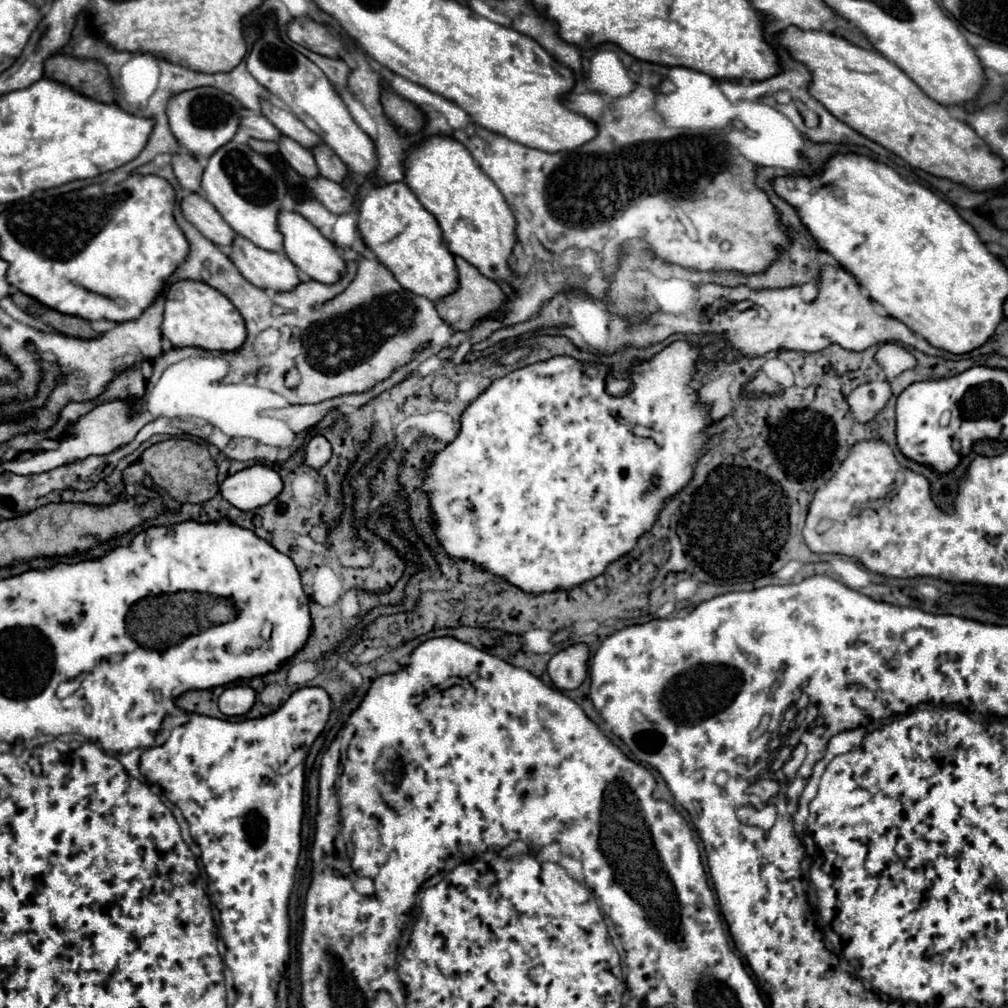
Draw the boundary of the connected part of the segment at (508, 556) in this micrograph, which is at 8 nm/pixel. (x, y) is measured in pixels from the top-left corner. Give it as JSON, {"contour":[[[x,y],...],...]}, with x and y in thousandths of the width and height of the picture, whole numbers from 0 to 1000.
{"contour":[[[666,339],[656,349],[652,349],[646,357],[630,359],[626,363],[628,383],[622,389],[622,393],[604,393],[600,389],[600,375],[604,363],[594,365],[594,375],[586,375],[576,367],[574,357],[566,353],[549,353],[545,357],[519,363],[515,367],[505,369],[499,375],[489,377],[487,383],[459,407],[455,415],[457,423],[453,435],[445,438],[439,446],[432,448],[422,464],[418,486],[426,494],[426,508],[432,522],[432,534],[439,542],[443,552],[447,552],[449,556],[467,556],[469,560],[477,562],[489,571],[503,575],[505,579],[513,581],[523,589],[539,589],[539,587],[566,585],[570,581],[576,581],[578,577],[596,571],[606,558],[626,548],[632,536],[648,524],[650,516],[654,514],[654,508],[658,506],[658,500],[686,478],[691,456],[699,448],[699,440],[703,437],[703,431],[699,427],[711,421],[709,417],[705,417],[701,403],[691,397],[691,389],[686,385],[691,367],[689,359],[693,355],[693,349],[695,343],[688,343],[684,339]]]}

